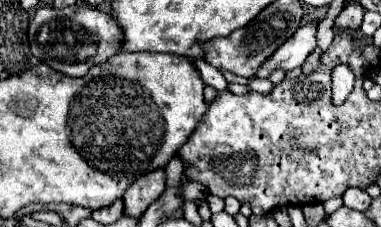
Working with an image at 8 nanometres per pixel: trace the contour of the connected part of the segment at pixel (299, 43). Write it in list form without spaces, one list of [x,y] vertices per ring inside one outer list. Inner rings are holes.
[[[306,22],[296,30],[296,36],[288,40],[288,44],[280,46],[264,64],[258,68],[256,78],[268,78],[274,68],[280,68],[284,72],[300,68],[306,60],[306,56],[316,48],[316,26],[318,22]]]

